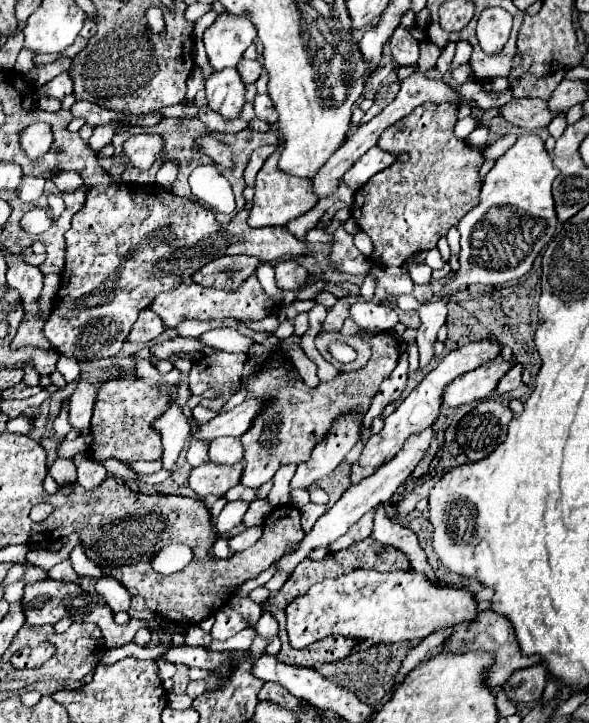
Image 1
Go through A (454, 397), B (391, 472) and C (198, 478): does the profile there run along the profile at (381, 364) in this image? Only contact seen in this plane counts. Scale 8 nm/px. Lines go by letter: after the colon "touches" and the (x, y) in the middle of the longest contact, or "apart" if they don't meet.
A: apart
B: apart
C: touches (242, 473)

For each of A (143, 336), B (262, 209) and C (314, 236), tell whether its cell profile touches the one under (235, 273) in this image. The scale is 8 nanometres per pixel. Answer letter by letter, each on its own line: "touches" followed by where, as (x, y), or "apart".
A: apart
B: apart
C: apart

